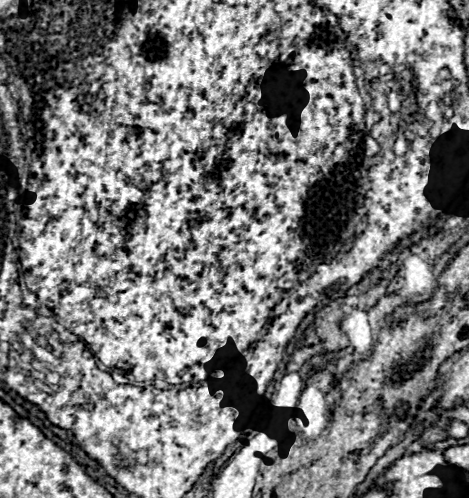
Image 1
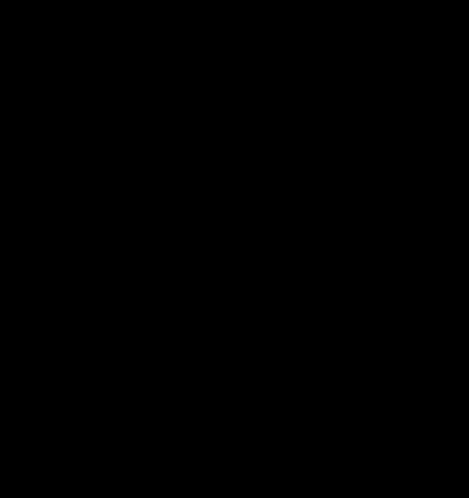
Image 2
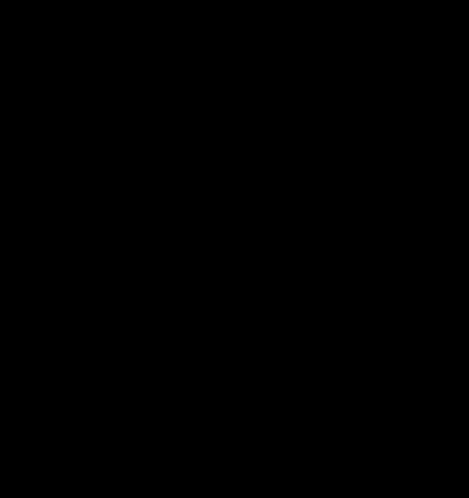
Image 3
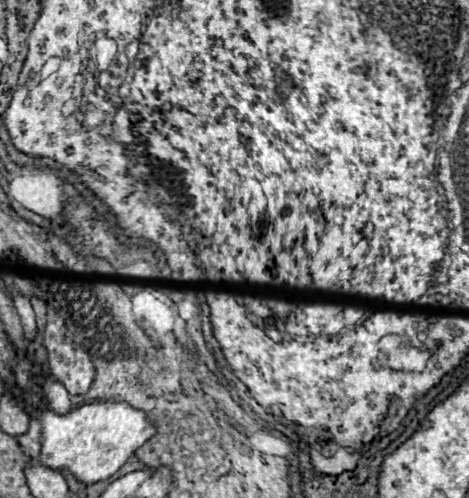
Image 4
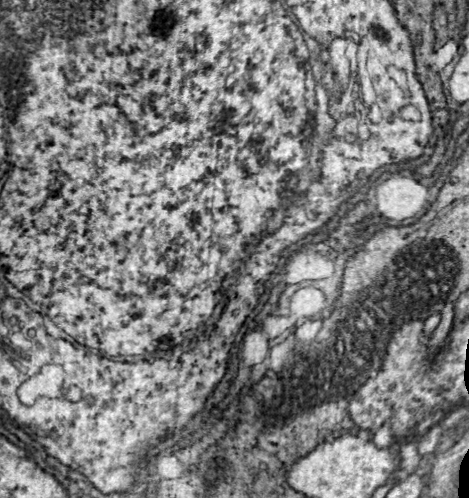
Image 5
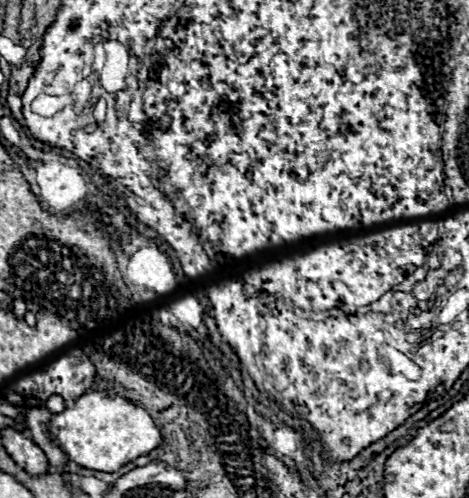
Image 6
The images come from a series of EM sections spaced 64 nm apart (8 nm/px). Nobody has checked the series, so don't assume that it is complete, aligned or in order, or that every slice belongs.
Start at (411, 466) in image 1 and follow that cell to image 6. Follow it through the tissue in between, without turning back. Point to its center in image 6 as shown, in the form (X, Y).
(100, 433)

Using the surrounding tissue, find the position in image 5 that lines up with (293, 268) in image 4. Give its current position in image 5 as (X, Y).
(150, 245)

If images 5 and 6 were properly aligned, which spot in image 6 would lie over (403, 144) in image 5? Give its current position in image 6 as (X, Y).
(50, 134)

